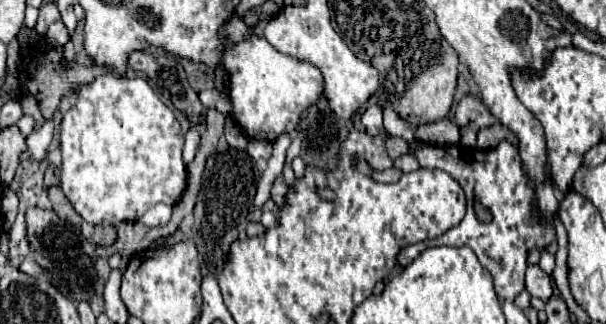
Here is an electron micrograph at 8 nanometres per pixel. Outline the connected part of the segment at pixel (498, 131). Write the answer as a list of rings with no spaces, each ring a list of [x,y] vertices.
[[[496,122],[494,126],[482,128],[482,130],[478,132],[478,148],[482,148],[482,150],[492,150],[492,148],[494,148],[498,142],[502,142],[502,140],[508,140],[508,142],[512,142],[514,146],[518,144],[518,138],[516,138],[508,128],[500,126],[498,122]]]

